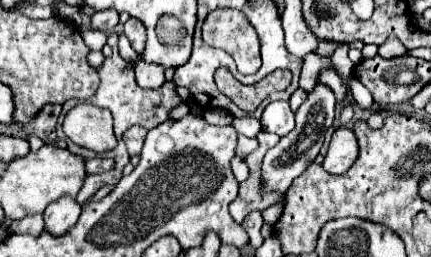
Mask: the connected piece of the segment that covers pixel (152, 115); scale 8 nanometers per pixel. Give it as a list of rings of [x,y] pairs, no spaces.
[[[117,32],[109,34],[109,44],[111,44],[112,55],[105,58],[105,62],[97,67],[100,79],[100,85],[95,96],[89,98],[89,102],[93,106],[101,106],[101,108],[111,108],[111,114],[115,118],[115,134],[117,138],[121,138],[121,134],[131,128],[133,124],[141,124],[145,128],[153,128],[157,126],[161,120],[169,118],[169,112],[181,104],[181,96],[177,94],[177,86],[175,82],[165,82],[161,88],[149,90],[149,88],[139,88],[139,84],[135,82],[135,72],[133,66],[120,56],[118,50]]]

